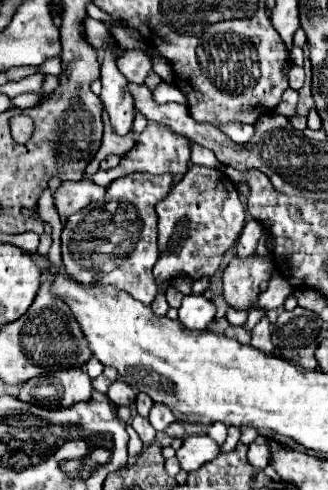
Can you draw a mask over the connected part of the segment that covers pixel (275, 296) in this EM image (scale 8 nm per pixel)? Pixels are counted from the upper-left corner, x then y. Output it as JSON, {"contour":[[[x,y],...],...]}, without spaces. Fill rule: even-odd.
{"contour":[[[274,271],[272,279],[270,279],[270,285],[260,295],[260,303],[256,303],[256,307],[266,307],[268,311],[270,309],[278,309],[278,307],[284,305],[286,297],[292,293],[292,289],[294,287],[290,285],[290,281],[280,271]]]}

